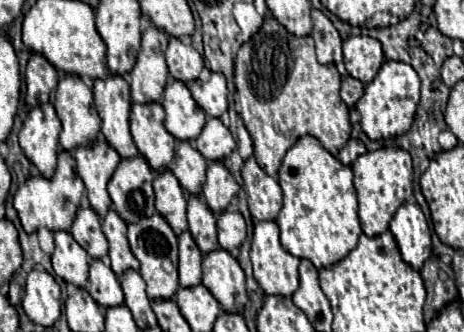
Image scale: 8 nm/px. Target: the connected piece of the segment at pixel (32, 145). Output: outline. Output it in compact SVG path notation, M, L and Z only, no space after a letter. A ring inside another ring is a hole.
M51 101L31 107L23 121L23 129L19 131L19 145L23 153L45 177L53 175L57 163L59 131L61 131L61 121Z

